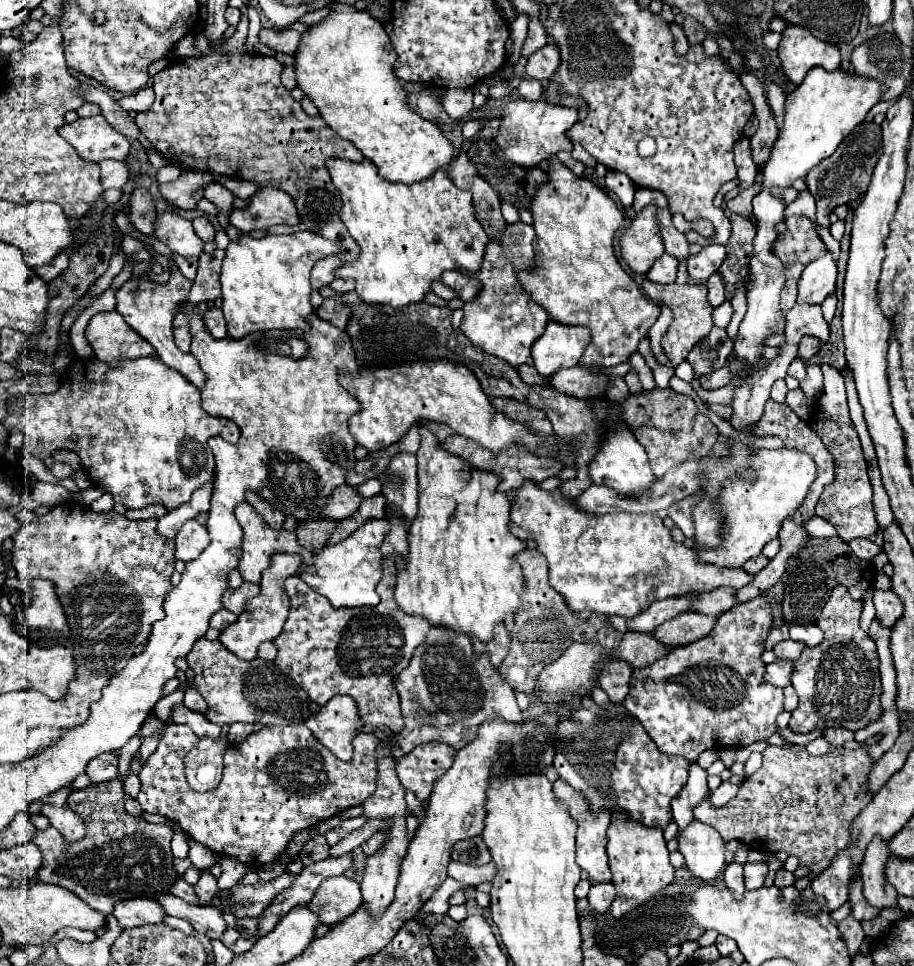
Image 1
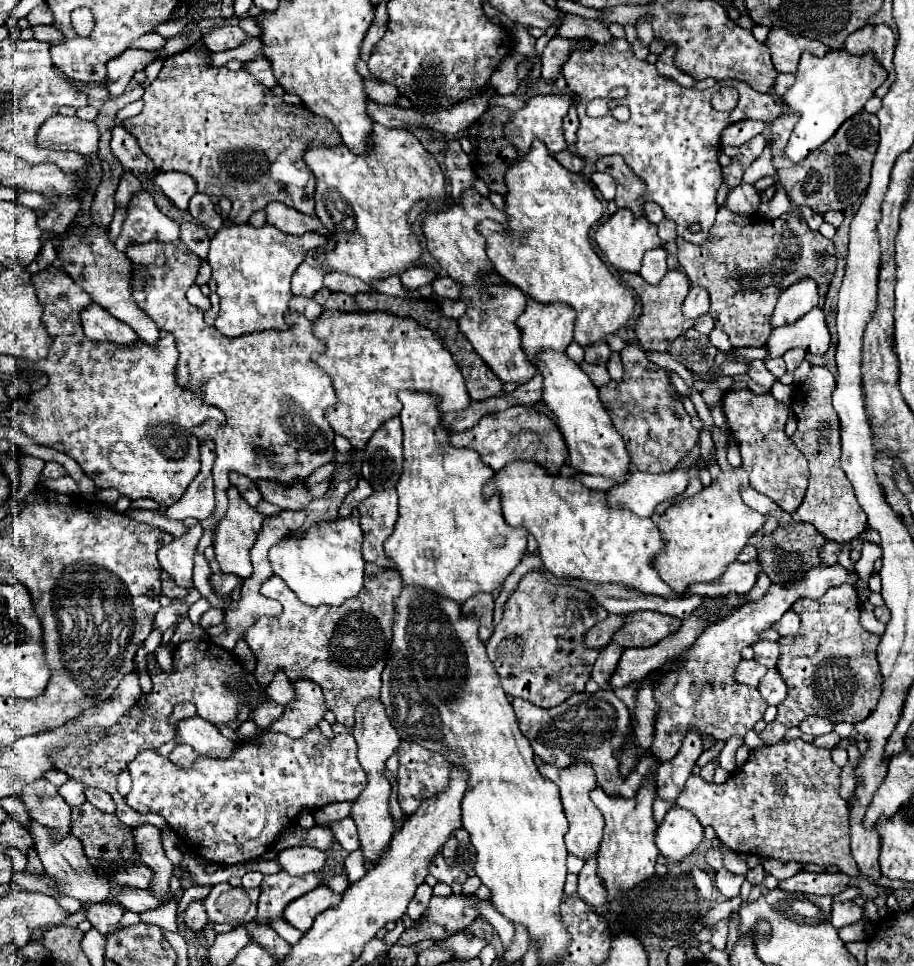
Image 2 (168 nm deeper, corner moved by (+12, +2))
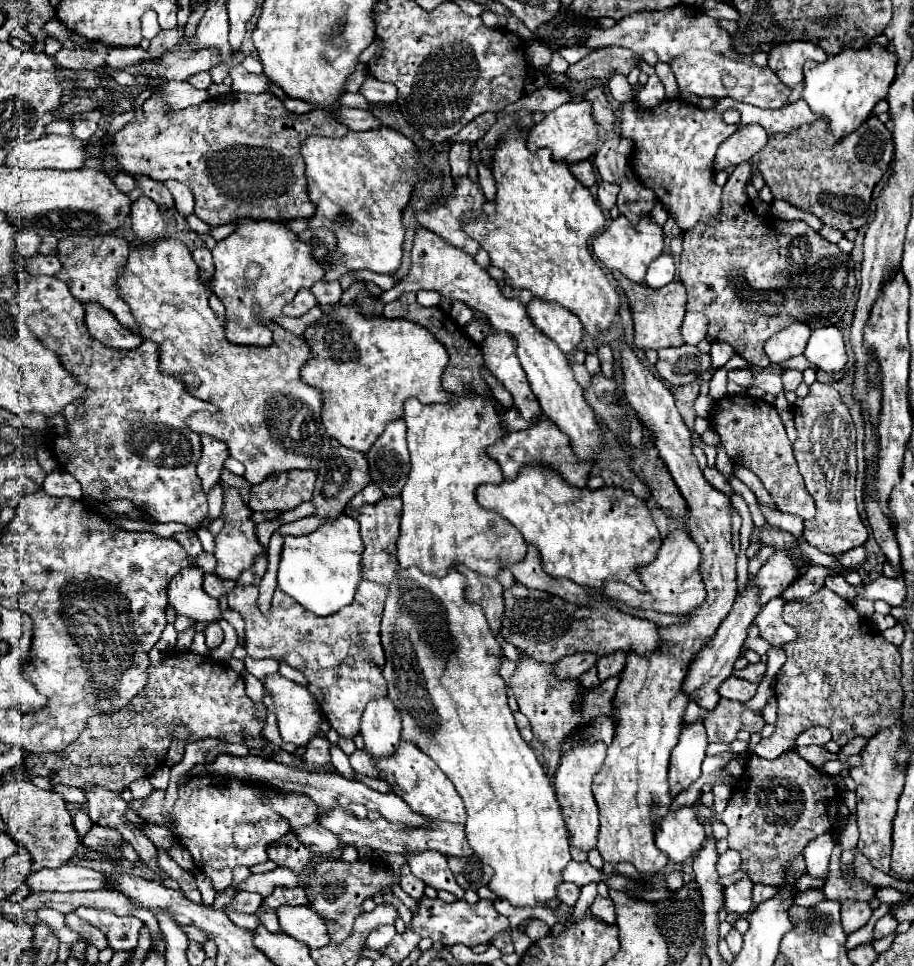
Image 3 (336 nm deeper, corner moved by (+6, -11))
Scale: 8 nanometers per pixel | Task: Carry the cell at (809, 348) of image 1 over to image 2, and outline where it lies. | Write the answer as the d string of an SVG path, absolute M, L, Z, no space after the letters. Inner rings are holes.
M794 348L794 350L788 350L782 358L784 358L784 362L786 362L786 370L788 372L794 372L796 370L796 366L804 360L804 356L806 356L806 352L804 350L798 350L798 348Z

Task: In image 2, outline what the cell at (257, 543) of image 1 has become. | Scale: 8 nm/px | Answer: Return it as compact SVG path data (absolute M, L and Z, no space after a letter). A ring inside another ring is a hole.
M230 486L228 490L228 512L226 516L218 522L216 530L214 530L214 554L216 560L220 564L222 572L228 574L236 574L240 578L248 578L252 574L252 564L250 564L250 548L256 542L256 536L262 528L262 520L266 518L264 514L256 512L252 506L248 506L248 502L244 502L244 498L240 498L238 490L234 486Z

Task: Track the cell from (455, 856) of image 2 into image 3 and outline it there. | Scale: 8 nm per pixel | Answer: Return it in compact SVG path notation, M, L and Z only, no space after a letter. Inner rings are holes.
M448 857L450 871L454 873L458 885L462 889L474 889L478 891L490 881L490 867L486 867L478 857Z

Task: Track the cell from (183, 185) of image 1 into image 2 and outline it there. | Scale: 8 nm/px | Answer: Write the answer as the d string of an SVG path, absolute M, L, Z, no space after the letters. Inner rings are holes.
M158 172L156 184L180 210L188 210L190 198L196 194L196 182L182 172Z

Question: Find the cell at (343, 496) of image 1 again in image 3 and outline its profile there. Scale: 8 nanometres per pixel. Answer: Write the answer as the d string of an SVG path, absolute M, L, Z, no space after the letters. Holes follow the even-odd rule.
M284 471L282 475L272 475L266 483L252 486L248 507L253 512L290 511L312 499L314 483L314 471Z

